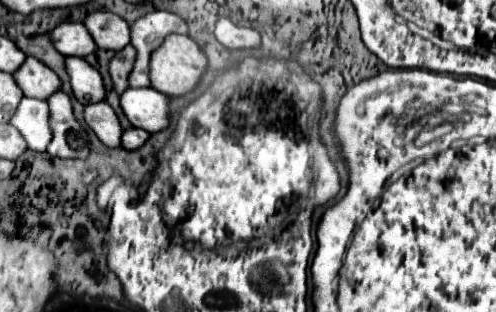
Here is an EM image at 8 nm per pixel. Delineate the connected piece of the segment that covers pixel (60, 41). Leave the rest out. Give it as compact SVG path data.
M62 22L54 32L52 40L58 52L64 56L78 56L84 58L98 50L96 42L92 40L88 28L82 22Z

